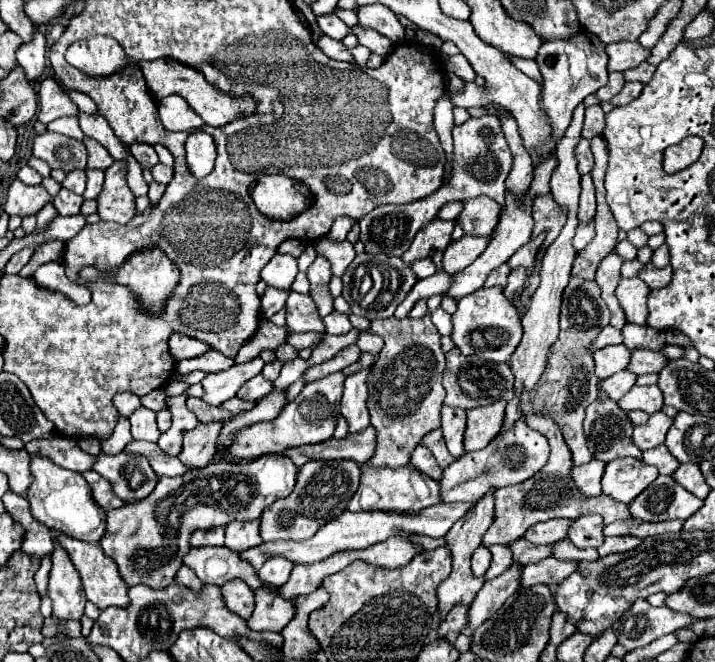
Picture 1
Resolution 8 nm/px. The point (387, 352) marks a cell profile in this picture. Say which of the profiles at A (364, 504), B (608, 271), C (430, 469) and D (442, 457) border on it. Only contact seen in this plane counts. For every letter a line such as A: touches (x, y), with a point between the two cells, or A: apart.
A: touches (386, 467)
B: apart
C: touches (412, 452)
D: touches (428, 432)

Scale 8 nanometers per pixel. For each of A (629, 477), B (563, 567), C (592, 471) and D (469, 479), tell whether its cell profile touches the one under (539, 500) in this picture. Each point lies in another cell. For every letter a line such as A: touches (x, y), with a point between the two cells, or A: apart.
A: touches (615, 499)
B: apart
C: touches (579, 487)
D: touches (540, 468)

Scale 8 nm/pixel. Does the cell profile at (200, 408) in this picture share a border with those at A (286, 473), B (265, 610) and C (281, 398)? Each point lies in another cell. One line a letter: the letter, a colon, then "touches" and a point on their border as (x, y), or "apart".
A: apart
B: apart
C: touches (229, 421)

